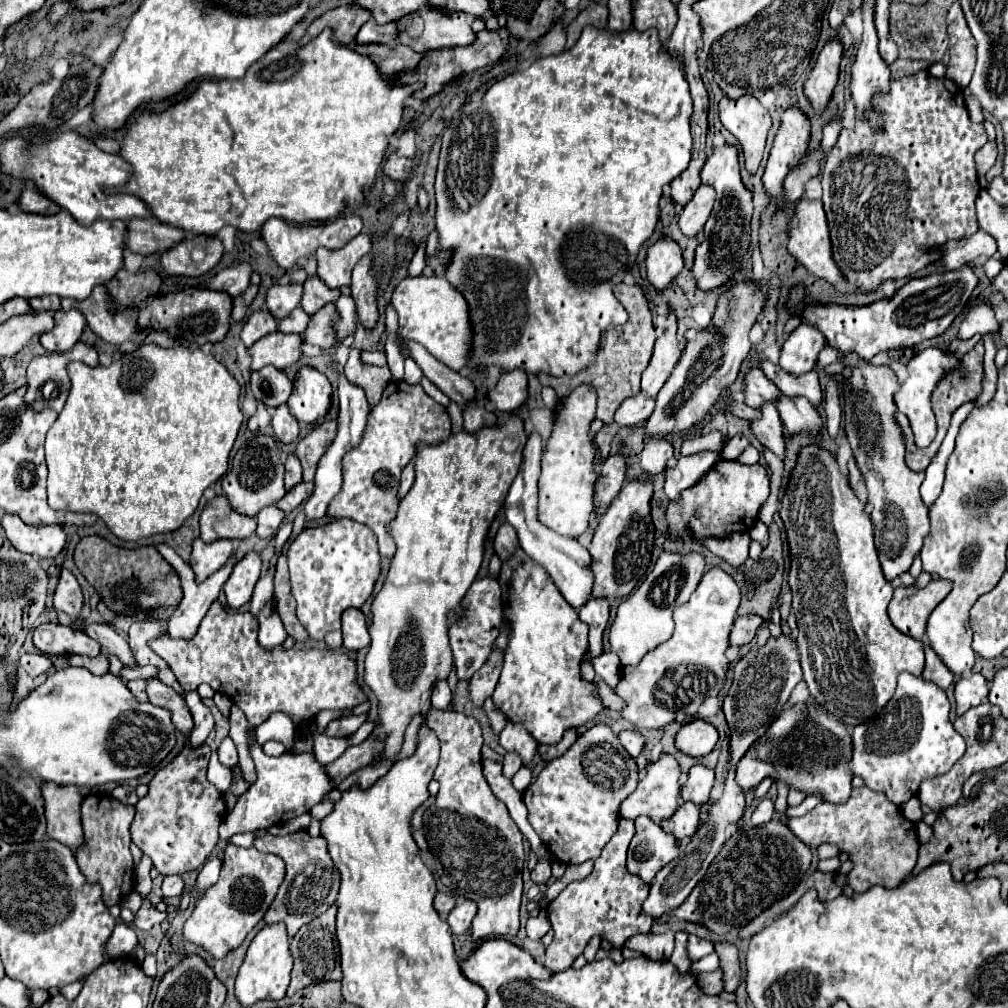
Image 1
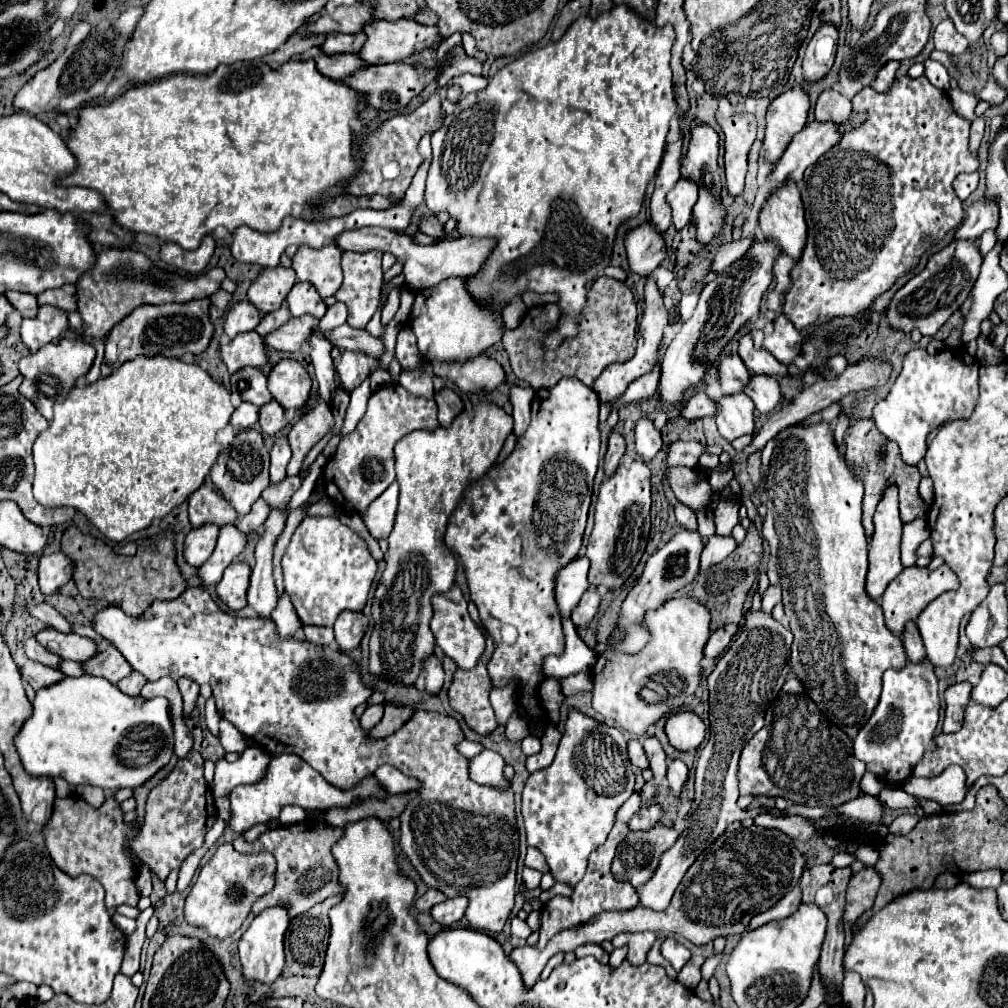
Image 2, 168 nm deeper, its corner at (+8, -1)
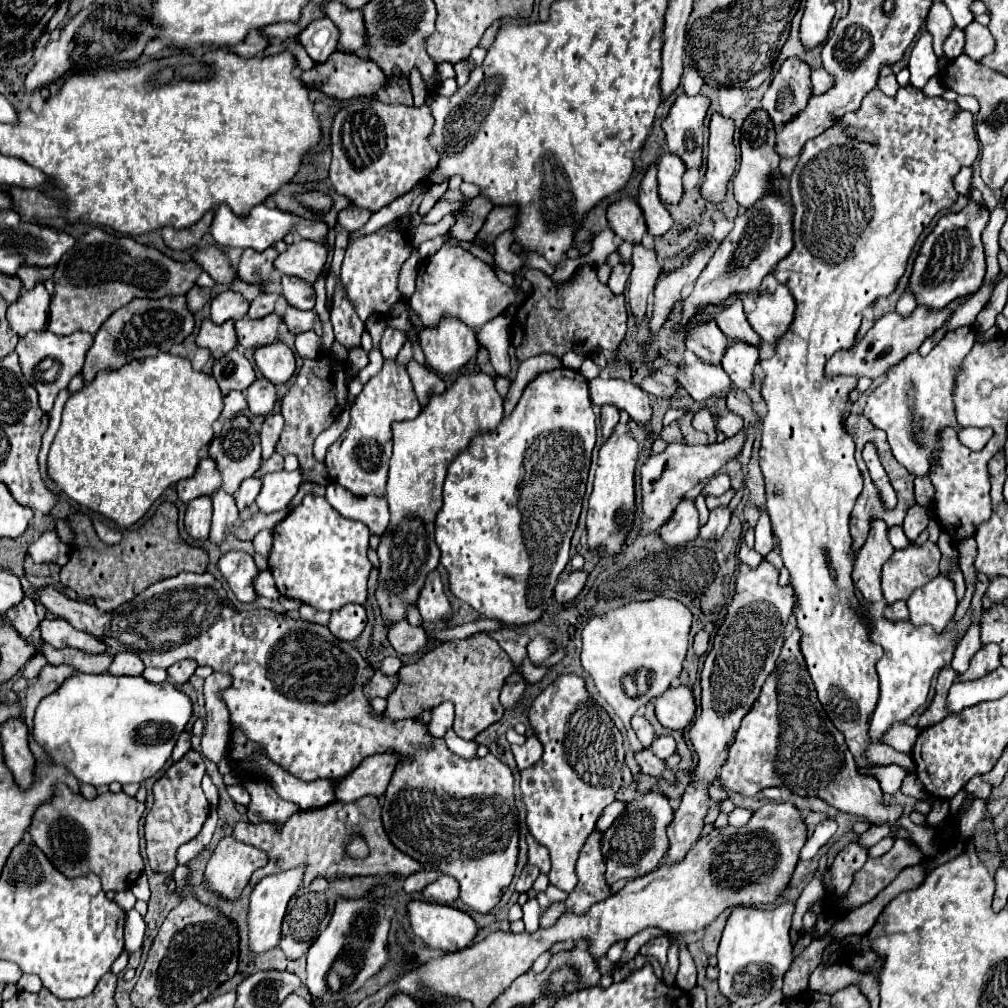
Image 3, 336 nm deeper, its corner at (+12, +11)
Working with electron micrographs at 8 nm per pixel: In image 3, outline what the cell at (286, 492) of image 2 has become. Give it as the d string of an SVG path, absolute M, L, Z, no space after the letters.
M274 454L272 458L264 460L262 462L262 468L256 472L258 478L262 478L264 474L270 474L270 472L278 472L278 470L284 470L284 458L280 454Z

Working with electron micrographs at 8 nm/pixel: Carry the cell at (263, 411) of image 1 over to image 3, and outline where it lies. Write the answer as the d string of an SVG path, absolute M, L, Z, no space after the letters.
M230 392L228 396L224 396L222 418L232 418L232 416L244 412L246 408L248 408L248 402L246 402L244 392Z

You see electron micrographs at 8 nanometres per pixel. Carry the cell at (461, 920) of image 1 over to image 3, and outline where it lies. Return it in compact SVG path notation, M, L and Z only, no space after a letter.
M442 874L436 882L432 882L428 888L424 888L424 898L426 902L436 902L436 904L452 904L458 898L460 892L460 882L452 876Z

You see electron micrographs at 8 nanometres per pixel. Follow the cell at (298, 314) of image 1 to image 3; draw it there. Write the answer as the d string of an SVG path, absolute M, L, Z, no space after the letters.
M268 292L268 294L260 294L258 298L254 298L252 304L250 304L248 318L254 318L254 320L256 320L256 318L262 318L262 316L266 316L266 314L272 314L278 296L280 296L280 294L276 294L276 292Z

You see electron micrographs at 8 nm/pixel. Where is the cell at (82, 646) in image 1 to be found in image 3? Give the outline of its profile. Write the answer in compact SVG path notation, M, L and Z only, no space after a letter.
M44 618L40 622L40 636L42 636L42 642L54 648L78 648L88 654L96 654L96 652L100 654L106 650L100 638L76 630L70 622L62 618L52 618L52 620Z

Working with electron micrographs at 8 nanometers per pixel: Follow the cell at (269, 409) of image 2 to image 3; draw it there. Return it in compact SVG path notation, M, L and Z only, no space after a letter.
M258 376L256 382L252 384L252 388L248 386L246 400L248 400L248 408L254 416L266 418L276 404L276 388L264 376Z

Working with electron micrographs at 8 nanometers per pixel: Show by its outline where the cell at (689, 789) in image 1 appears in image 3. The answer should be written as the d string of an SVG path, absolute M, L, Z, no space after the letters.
M660 736L654 740L654 744L650 746L650 750L660 758L666 760L668 756L672 756L676 752L676 742L672 736Z

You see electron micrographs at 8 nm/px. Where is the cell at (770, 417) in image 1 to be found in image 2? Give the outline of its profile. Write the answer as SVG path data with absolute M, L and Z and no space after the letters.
M744 392L722 396L716 400L716 424L720 434L732 442L742 434L754 434L754 408Z

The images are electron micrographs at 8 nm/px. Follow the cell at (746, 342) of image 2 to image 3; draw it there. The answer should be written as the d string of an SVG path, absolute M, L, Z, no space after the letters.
M736 300L732 306L728 306L726 310L722 310L720 314L716 314L716 324L728 336L730 342L732 340L744 340L744 342L754 344L754 346L760 344L760 336L748 324L740 300Z

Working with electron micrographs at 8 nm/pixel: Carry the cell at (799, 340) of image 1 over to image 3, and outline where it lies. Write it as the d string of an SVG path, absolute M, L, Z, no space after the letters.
M782 284L772 294L760 294L756 302L756 310L748 314L750 326L758 332L758 336L770 344L776 344L780 336L784 336L786 328L790 328L794 316L794 298Z

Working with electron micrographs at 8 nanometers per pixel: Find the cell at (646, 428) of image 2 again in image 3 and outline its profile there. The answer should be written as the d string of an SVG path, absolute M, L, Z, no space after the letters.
M598 376L590 382L590 396L596 406L614 404L616 408L626 410L630 418L640 426L648 424L652 418L652 406L648 402L646 392L630 382L606 380Z

